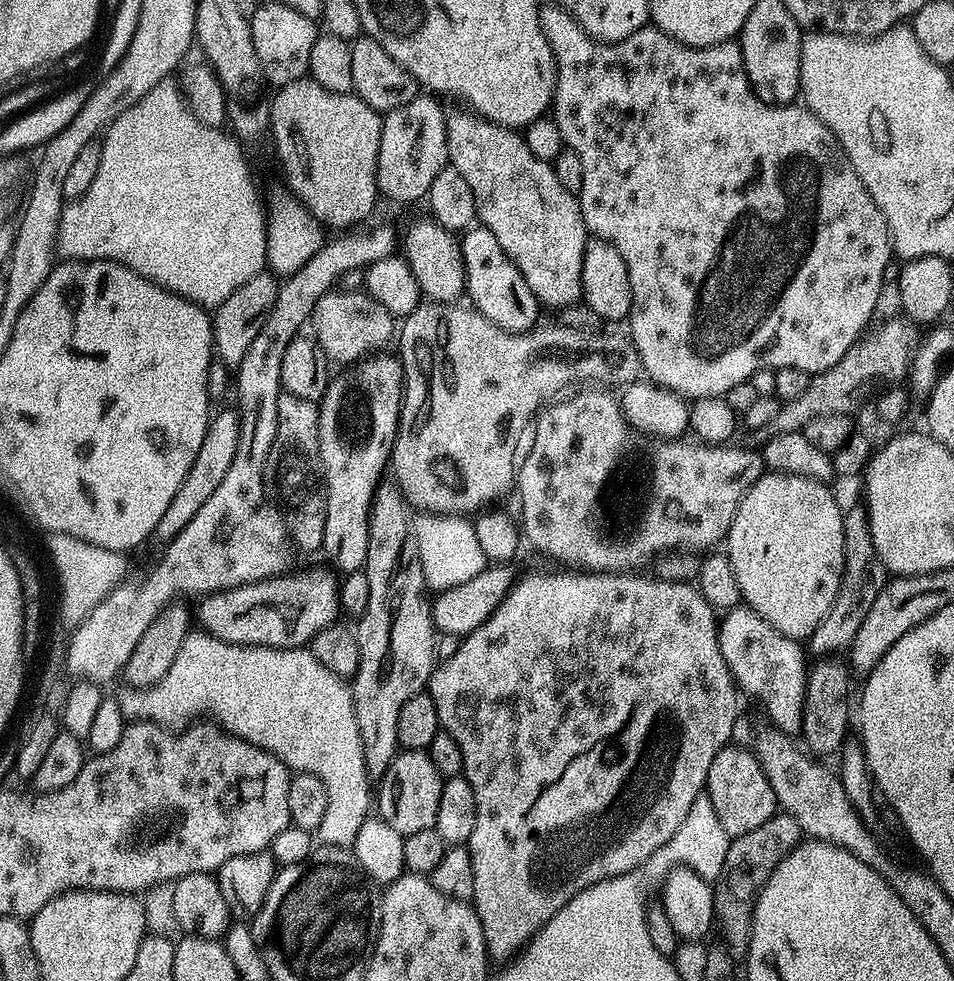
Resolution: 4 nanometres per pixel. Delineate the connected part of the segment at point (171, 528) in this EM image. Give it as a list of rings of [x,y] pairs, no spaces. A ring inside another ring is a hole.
[[[235,407],[228,408],[225,412],[220,412],[211,417],[206,430],[206,438],[202,438],[202,447],[198,450],[198,458],[194,458],[194,466],[190,466],[190,474],[178,486],[178,494],[166,506],[166,514],[162,514],[162,519],[158,521],[158,526],[154,533],[155,539],[167,542],[175,538],[179,532],[186,530],[186,522],[202,510],[202,505],[214,490],[218,490],[222,478],[226,478],[226,470],[230,470],[230,462],[234,462],[234,454],[238,451],[238,434],[240,433],[240,413]]]

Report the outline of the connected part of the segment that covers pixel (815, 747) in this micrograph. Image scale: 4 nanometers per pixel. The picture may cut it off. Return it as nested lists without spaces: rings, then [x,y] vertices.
[[[820,658],[815,661],[808,674],[808,689],[804,691],[804,727],[802,744],[813,757],[835,757],[849,739],[848,732],[848,691],[852,680],[848,677],[850,668],[840,658]]]

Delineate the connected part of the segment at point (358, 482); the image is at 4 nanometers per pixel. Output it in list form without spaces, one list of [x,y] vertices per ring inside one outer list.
[[[373,354],[355,364],[345,367],[340,377],[329,379],[324,397],[318,401],[320,421],[320,466],[324,470],[324,493],[326,494],[326,530],[322,556],[329,560],[337,573],[361,571],[366,562],[366,550],[370,540],[370,510],[376,489],[382,483],[384,468],[389,467],[392,445],[400,428],[400,406],[404,395],[404,367],[395,355]]]

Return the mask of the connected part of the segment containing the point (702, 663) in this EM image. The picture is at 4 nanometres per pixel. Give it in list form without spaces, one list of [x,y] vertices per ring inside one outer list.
[[[587,570],[568,571],[572,572],[536,572],[533,576],[526,577],[525,580],[517,579],[506,594],[506,598],[498,606],[498,610],[494,610],[494,614],[490,614],[490,618],[486,622],[482,622],[482,626],[478,626],[468,636],[463,637],[457,643],[460,645],[445,660],[443,657],[432,669],[432,676],[428,679],[426,689],[428,697],[432,699],[438,710],[441,729],[448,732],[450,738],[454,738],[454,742],[458,742],[458,750],[462,750],[462,762],[464,763],[462,775],[470,782],[470,790],[474,790],[474,803],[478,806],[478,819],[474,822],[474,834],[470,834],[466,845],[470,854],[470,862],[474,866],[474,894],[470,903],[482,922],[482,934],[486,938],[486,950],[493,961],[507,962],[515,958],[519,952],[523,952],[524,947],[529,944],[532,937],[538,934],[538,930],[542,930],[542,926],[546,926],[546,922],[550,922],[550,918],[554,918],[554,914],[558,914],[558,910],[562,910],[562,906],[566,906],[566,902],[570,902],[570,898],[582,894],[582,890],[586,890],[603,880],[637,871],[648,861],[650,854],[654,854],[654,850],[666,846],[666,842],[670,842],[670,838],[674,838],[674,830],[678,830],[678,826],[682,826],[682,822],[686,822],[686,814],[690,814],[690,806],[694,806],[694,798],[698,798],[705,791],[710,774],[710,762],[714,762],[714,754],[718,754],[723,748],[729,747],[731,740],[728,739],[731,738],[732,727],[736,724],[738,689],[736,681],[732,679],[730,670],[726,666],[726,658],[722,658],[718,635],[718,616],[708,605],[706,598],[702,598],[700,589],[696,587],[695,583],[682,580],[661,580],[659,578],[647,580],[646,577],[640,576],[644,574],[613,574],[610,572],[589,572]]]

